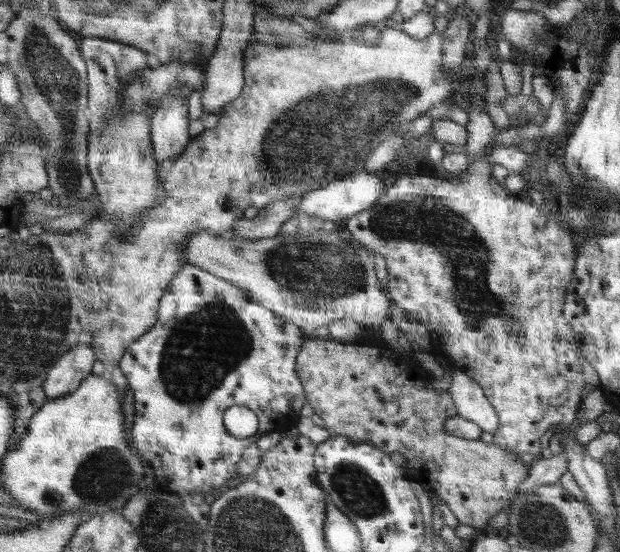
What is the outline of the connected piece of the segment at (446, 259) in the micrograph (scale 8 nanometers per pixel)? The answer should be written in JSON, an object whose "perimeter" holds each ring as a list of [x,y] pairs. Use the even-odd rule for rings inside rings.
{"perimeter":[[[471,110],[469,112],[469,122],[467,122],[467,144],[463,150],[465,156],[465,168],[459,174],[459,178],[435,178],[435,176],[401,176],[397,178],[389,188],[385,186],[381,192],[381,198],[377,200],[377,204],[373,204],[373,208],[367,208],[365,212],[361,212],[359,216],[351,216],[347,222],[339,224],[339,228],[347,228],[353,238],[357,240],[357,244],[363,248],[369,248],[375,254],[381,254],[385,258],[385,266],[387,266],[387,288],[389,288],[389,296],[393,296],[393,304],[397,308],[403,308],[407,312],[407,318],[413,322],[419,322],[421,326],[427,328],[429,332],[429,350],[437,354],[437,360],[441,364],[447,364],[453,370],[461,370],[465,376],[469,376],[473,382],[477,382],[483,388],[483,394],[489,398],[491,406],[497,412],[499,418],[499,428],[497,432],[493,432],[493,446],[497,446],[499,450],[507,450],[511,454],[531,454],[535,456],[539,452],[539,438],[543,436],[545,430],[549,430],[551,426],[559,426],[559,424],[573,424],[573,416],[583,400],[581,390],[585,384],[595,386],[597,384],[597,370],[591,366],[591,362],[585,358],[583,354],[583,342],[579,340],[579,332],[573,330],[573,326],[569,324],[569,320],[565,320],[565,292],[567,288],[573,284],[575,276],[577,276],[577,256],[575,248],[571,242],[571,234],[565,234],[563,230],[559,230],[559,226],[549,218],[549,224],[545,224],[543,214],[539,214],[539,210],[535,206],[531,206],[527,200],[517,200],[513,192],[509,192],[505,186],[493,182],[493,176],[489,176],[489,172],[493,172],[489,160],[485,158],[477,158],[481,152],[485,152],[485,146],[493,140],[493,122],[489,120],[489,116],[485,112],[477,112]]]}

